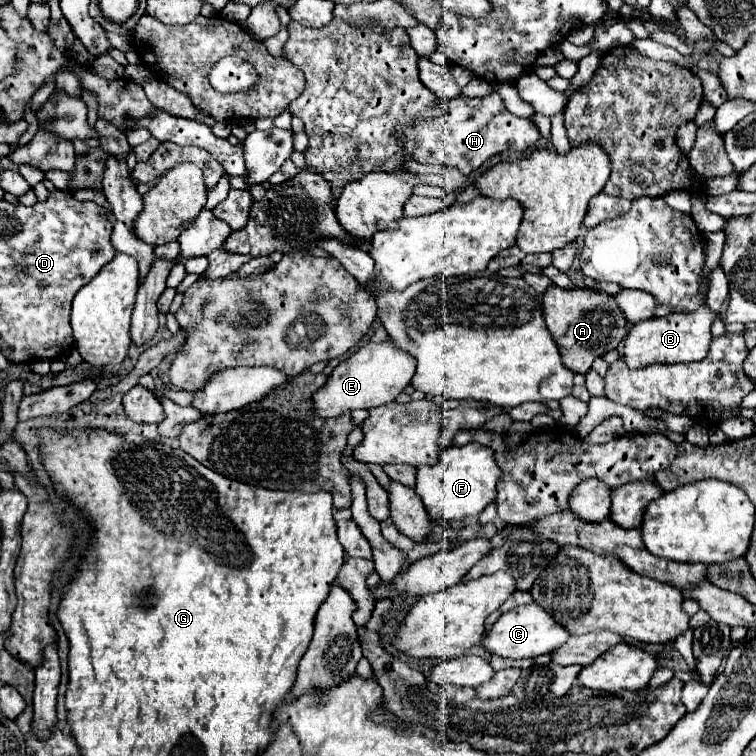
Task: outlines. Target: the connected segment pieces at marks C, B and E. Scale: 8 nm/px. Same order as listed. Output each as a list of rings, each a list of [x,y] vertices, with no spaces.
[[[527,604],[501,614],[501,618],[487,630],[481,646],[489,654],[497,654],[501,658],[537,658],[541,654],[551,654],[565,644],[567,638],[569,634],[565,634],[565,630],[561,630],[561,626],[557,626],[553,618],[545,614],[545,610],[541,610],[537,604]]]
[[[701,306],[701,310],[695,310],[693,314],[667,314],[663,318],[651,318],[645,322],[637,322],[637,326],[631,326],[623,358],[629,368],[639,370],[651,364],[677,364],[677,362],[699,362],[707,356],[709,344],[711,344],[711,322],[715,320],[713,312],[707,306]]]
[[[389,340],[381,344],[365,344],[357,352],[353,352],[347,360],[343,360],[327,378],[325,386],[321,386],[313,394],[313,408],[317,416],[321,418],[337,418],[341,414],[353,412],[353,410],[371,410],[383,404],[393,402],[403,388],[411,382],[415,374],[415,364],[417,360],[403,350],[397,350]]]

